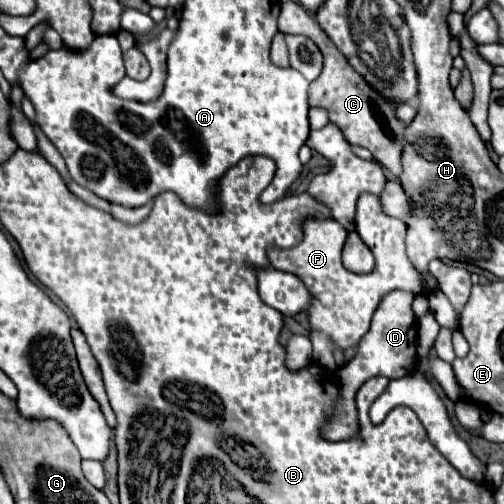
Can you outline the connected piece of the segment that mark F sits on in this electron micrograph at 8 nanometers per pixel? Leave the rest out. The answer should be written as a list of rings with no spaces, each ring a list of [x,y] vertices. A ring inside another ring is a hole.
[[[362,194],[356,212],[356,232],[362,242],[372,250],[376,258],[376,268],[370,274],[354,274],[342,264],[342,246],[346,242],[348,232],[334,220],[318,220],[306,218],[302,222],[304,238],[298,246],[278,248],[268,246],[268,260],[276,270],[292,272],[298,276],[308,288],[312,302],[308,306],[308,322],[310,322],[310,340],[314,342],[314,362],[326,370],[336,370],[332,366],[332,354],[336,348],[346,350],[356,346],[360,338],[368,332],[372,314],[382,300],[382,294],[392,290],[408,290],[412,294],[428,294],[438,286],[432,276],[420,278],[408,256],[404,254],[404,222],[400,218],[386,216],[380,208],[378,196]]]

